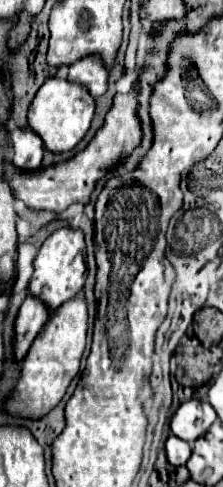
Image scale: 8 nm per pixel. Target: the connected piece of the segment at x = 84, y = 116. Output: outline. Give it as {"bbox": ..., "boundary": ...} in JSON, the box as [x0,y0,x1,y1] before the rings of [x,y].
{"bbox":[28,77,94,153],"boundary":[[[50,77],[36,93],[34,101],[30,103],[28,127],[36,131],[36,135],[44,141],[44,147],[48,151],[64,153],[74,149],[84,139],[84,135],[90,129],[92,115],[94,115],[94,99],[82,85]]]}

